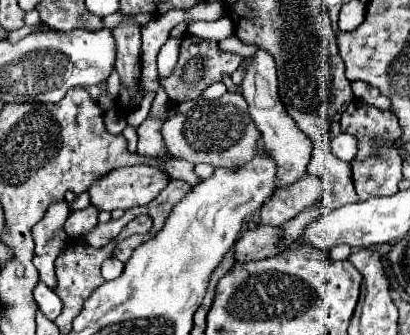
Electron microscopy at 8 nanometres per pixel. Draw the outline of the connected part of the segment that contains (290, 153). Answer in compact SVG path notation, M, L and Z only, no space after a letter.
M258 47L258 51L252 57L246 57L242 61L244 67L244 79L240 83L240 93L248 101L248 113L252 121L256 123L258 131L262 133L264 149L270 157L278 163L278 189L294 183L306 173L306 165L310 161L312 143L310 139L296 127L296 123L288 117L286 109L282 107L278 99L278 81L276 81L276 65L274 59L268 55L266 49Z

